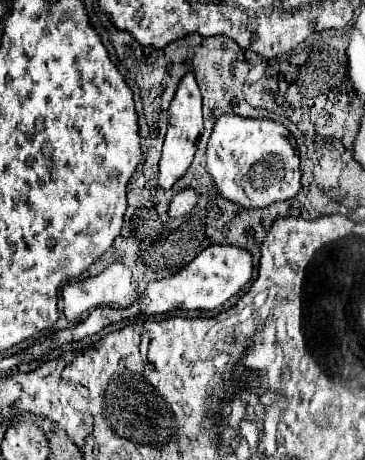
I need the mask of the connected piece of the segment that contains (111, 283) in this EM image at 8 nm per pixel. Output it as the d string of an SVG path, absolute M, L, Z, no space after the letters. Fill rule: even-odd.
M113 262L99 276L83 278L63 286L63 312L69 322L77 322L87 310L125 306L131 290L131 272L121 262Z

